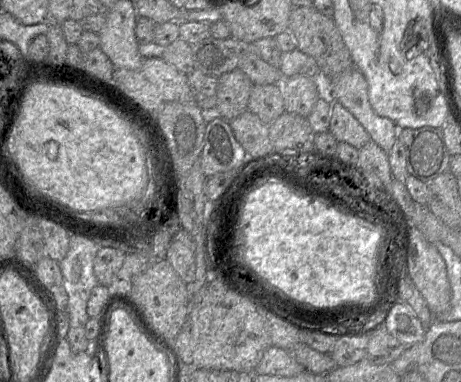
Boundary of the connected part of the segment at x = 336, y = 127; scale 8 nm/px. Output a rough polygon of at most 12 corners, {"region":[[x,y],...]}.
{"region":[[333,101],[329,132],[358,150],[371,138],[340,102]]}

